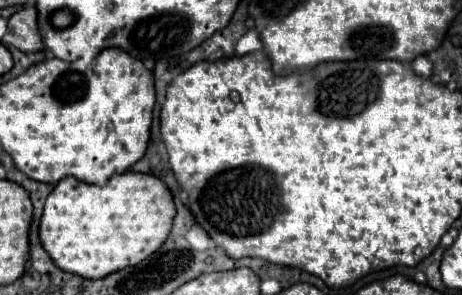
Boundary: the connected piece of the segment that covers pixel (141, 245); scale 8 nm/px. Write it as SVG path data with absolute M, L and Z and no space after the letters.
M114 174L104 186L80 182L74 176L60 180L44 204L40 240L62 270L84 278L102 278L126 266L136 266L160 248L172 228L176 206L172 192L154 174Z

